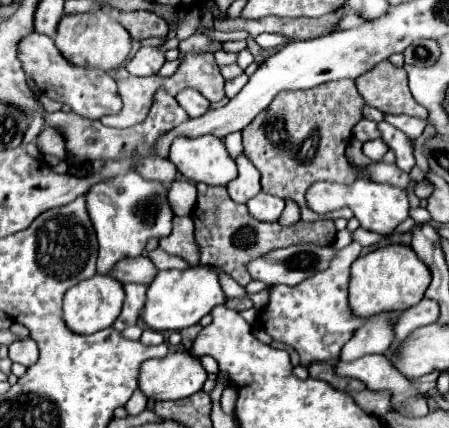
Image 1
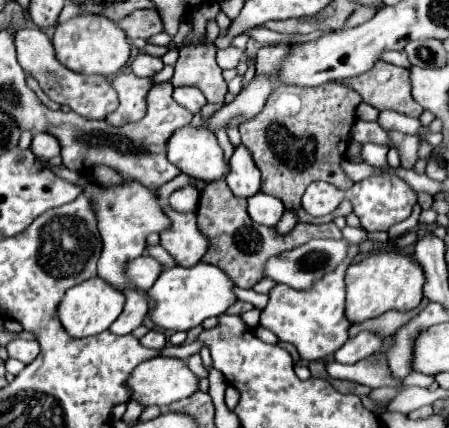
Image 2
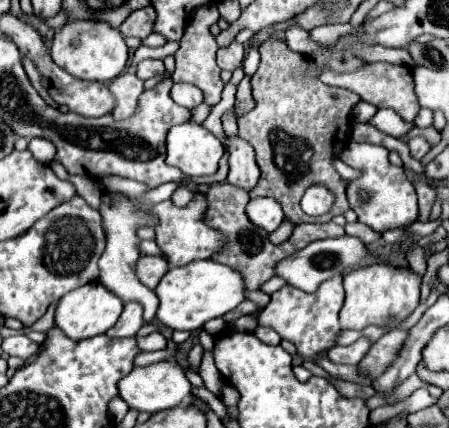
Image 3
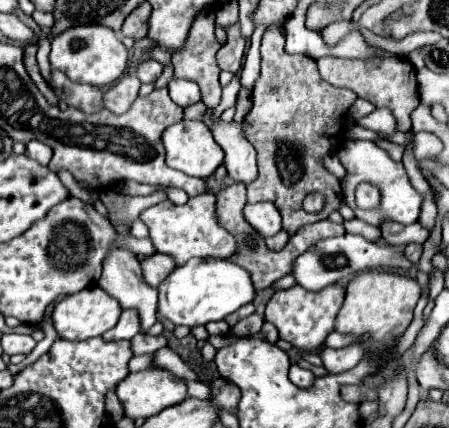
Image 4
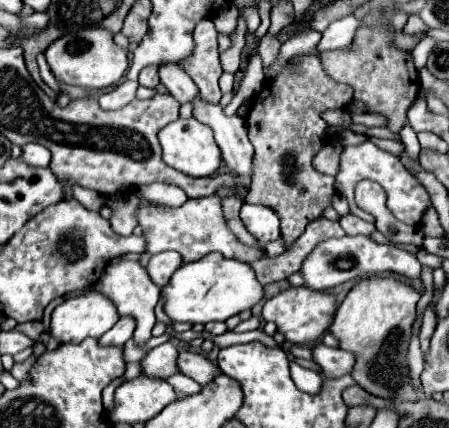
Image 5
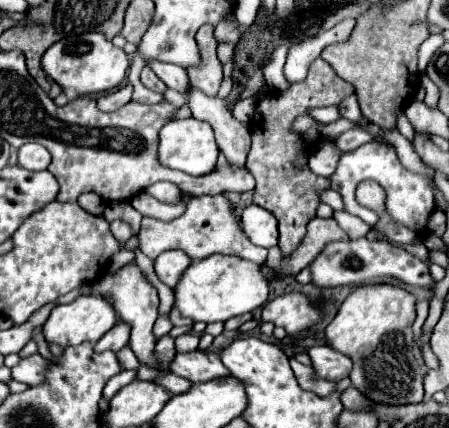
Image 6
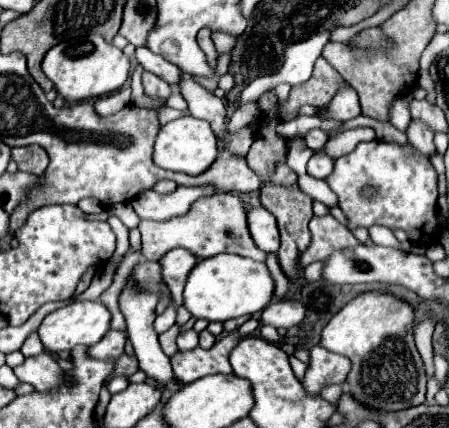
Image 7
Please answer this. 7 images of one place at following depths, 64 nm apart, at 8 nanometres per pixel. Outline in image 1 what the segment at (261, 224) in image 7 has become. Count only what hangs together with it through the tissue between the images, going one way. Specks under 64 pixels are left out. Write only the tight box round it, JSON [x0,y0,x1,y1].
[248,192,284,222]

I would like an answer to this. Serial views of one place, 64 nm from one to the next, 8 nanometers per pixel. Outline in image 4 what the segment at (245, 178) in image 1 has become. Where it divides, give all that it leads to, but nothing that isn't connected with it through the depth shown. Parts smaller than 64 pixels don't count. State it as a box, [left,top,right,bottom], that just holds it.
[204,110,258,184]

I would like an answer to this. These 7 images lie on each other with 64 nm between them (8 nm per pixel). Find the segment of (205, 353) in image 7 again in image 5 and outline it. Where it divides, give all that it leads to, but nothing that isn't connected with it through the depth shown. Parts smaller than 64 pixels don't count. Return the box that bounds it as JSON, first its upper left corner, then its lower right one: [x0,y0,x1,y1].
[178,352,220,386]

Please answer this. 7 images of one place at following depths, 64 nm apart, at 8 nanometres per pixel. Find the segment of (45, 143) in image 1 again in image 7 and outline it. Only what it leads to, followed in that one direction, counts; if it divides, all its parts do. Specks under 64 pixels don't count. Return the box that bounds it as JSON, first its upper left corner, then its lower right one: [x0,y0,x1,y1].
[12,144,48,176]

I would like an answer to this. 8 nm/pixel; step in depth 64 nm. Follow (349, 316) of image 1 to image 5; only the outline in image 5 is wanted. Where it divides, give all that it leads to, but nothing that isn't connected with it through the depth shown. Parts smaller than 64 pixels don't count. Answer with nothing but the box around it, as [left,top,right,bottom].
[262,286,338,344]

